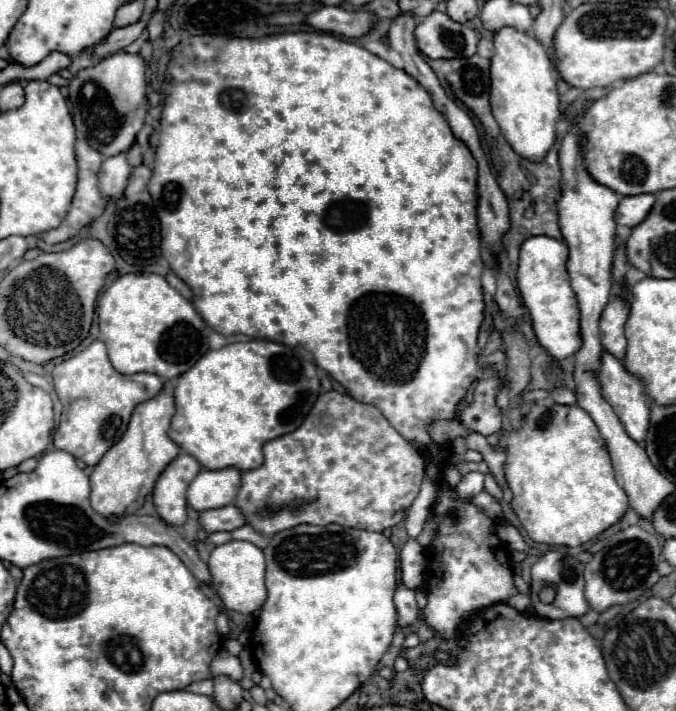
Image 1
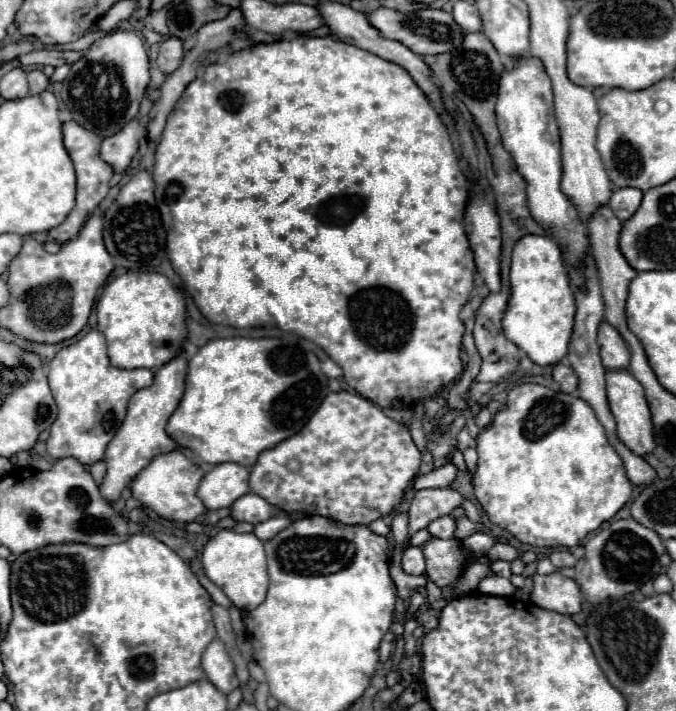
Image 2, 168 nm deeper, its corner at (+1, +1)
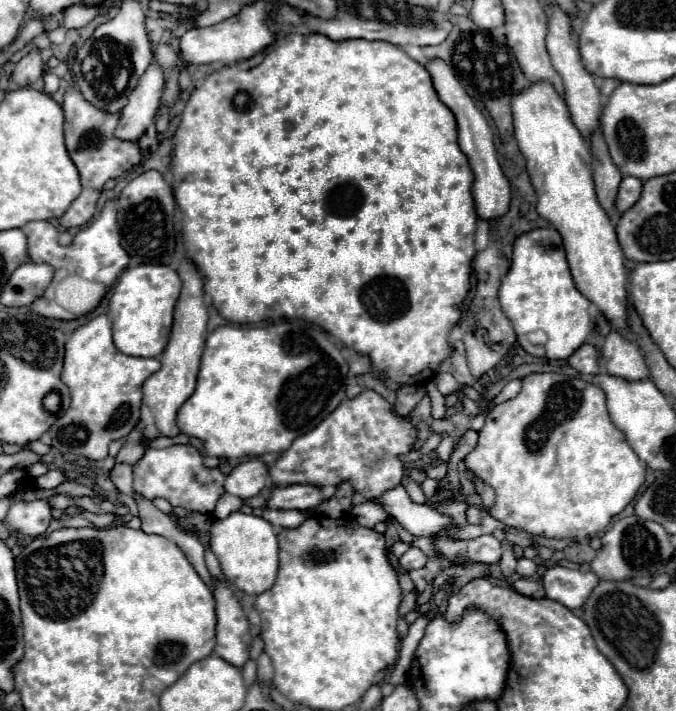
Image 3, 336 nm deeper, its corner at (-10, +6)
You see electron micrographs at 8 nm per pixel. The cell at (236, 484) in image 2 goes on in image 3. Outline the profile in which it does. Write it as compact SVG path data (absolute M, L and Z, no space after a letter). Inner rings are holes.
M250 459L250 461L238 463L226 475L224 491L240 499L250 499L264 489L266 481L268 481L268 467L258 459Z

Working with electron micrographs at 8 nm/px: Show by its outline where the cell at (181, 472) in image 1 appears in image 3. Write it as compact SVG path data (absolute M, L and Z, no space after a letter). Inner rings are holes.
M170 445L166 449L150 447L132 469L136 493L140 493L146 499L164 497L172 507L184 507L194 513L212 513L216 501L224 493L224 475L220 473L220 469L206 467L200 451L192 445Z

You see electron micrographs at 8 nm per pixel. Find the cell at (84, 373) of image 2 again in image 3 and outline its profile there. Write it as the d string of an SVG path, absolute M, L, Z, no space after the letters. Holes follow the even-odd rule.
M98 315L96 319L88 321L80 329L72 333L72 337L66 343L66 353L64 353L64 367L62 367L62 381L68 385L72 403L68 411L50 427L50 437L52 437L52 447L56 447L60 453L74 453L74 455L84 455L88 459L106 459L108 457L108 447L114 439L124 439L132 427L136 425L140 417L140 403L142 403L142 385L144 381L154 375L160 369L158 359L144 359L144 357L130 357L124 355L116 349L112 341L112 321L108 315ZM80 429L84 429L86 439L78 439Z

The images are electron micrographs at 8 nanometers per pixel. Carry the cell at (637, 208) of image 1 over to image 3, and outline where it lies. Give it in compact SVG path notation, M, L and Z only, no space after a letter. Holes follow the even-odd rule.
M624 177L622 183L620 183L620 189L618 189L618 197L616 197L616 209L620 213L628 211L642 195L642 189L644 189L644 183L636 177Z

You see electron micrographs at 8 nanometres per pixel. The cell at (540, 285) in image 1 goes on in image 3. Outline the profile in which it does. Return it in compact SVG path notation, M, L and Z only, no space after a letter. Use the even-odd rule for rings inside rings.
M552 227L534 229L516 239L512 265L498 295L504 315L510 319L518 335L518 343L534 357L568 359L586 343L588 333L592 331L592 319L588 313L590 301L576 289L560 233ZM530 335L538 337L530 339Z

